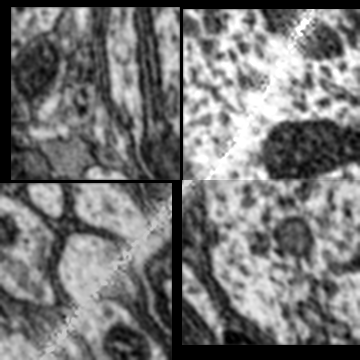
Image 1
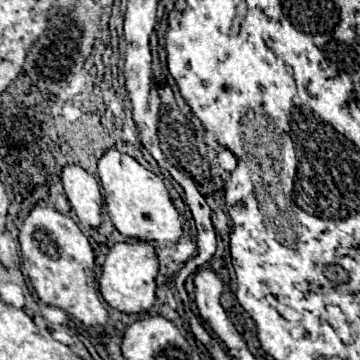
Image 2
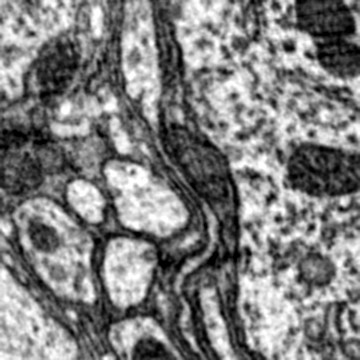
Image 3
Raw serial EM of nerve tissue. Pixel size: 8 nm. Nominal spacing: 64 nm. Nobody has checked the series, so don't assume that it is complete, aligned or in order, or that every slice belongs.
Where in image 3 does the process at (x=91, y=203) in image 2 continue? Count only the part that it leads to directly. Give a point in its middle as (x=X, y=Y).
(x=84, y=196)

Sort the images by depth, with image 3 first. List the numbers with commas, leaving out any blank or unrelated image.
3, 1, 2

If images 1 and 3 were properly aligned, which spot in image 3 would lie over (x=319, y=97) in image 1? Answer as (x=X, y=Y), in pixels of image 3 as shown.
(x=345, y=117)

